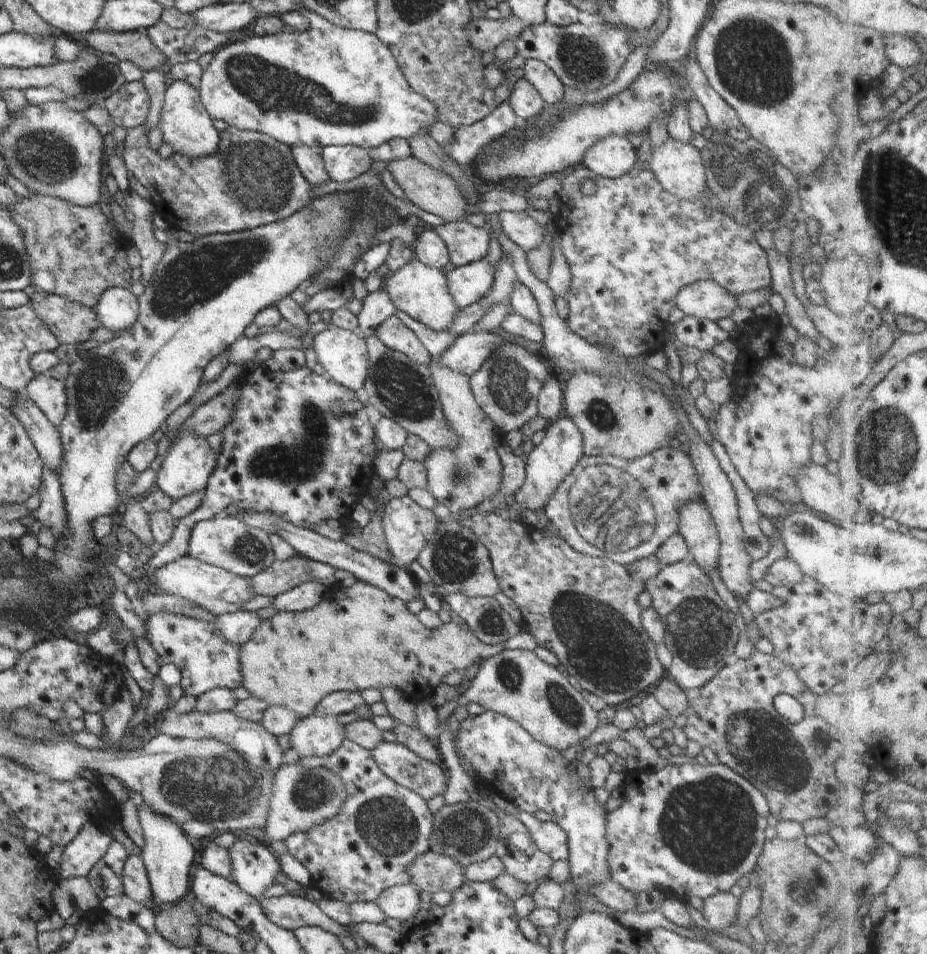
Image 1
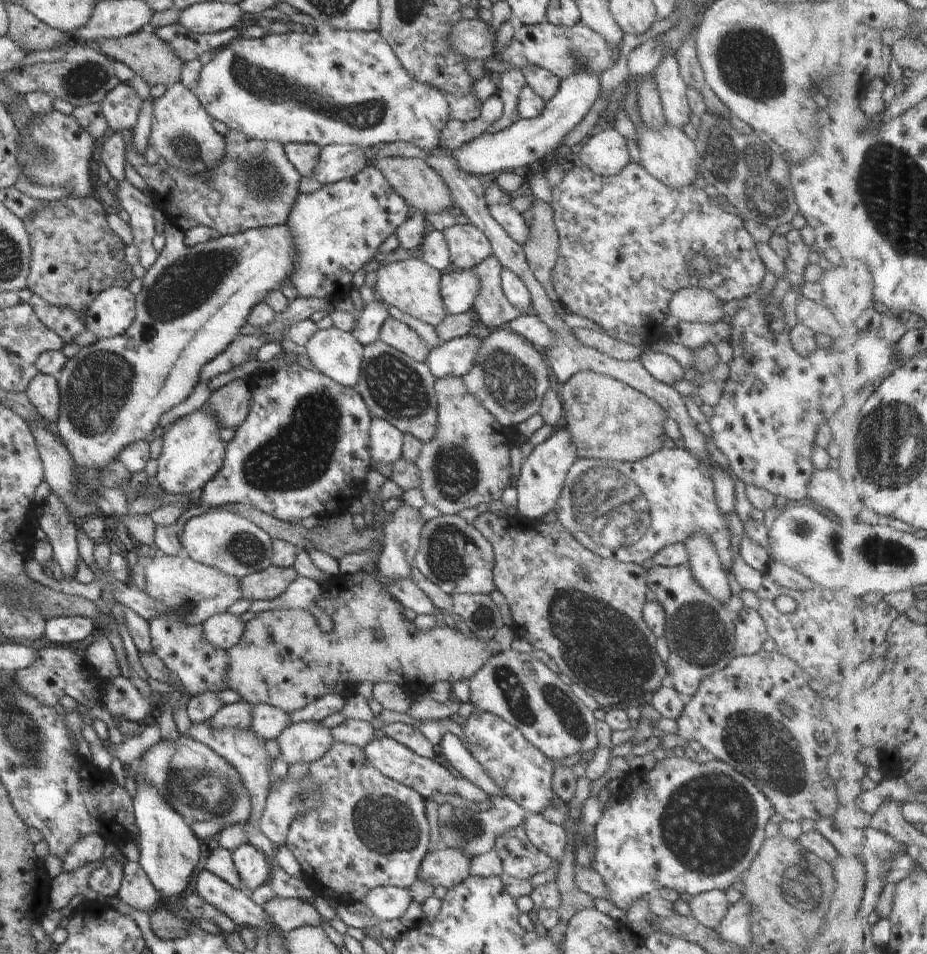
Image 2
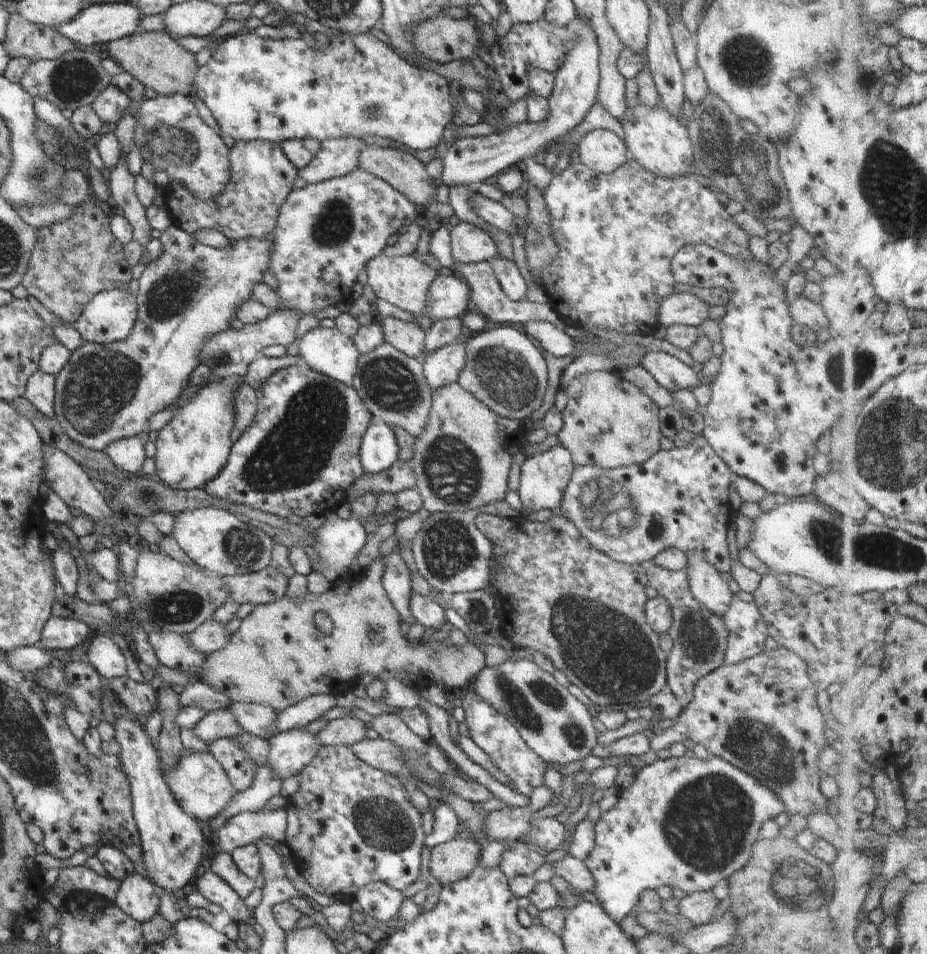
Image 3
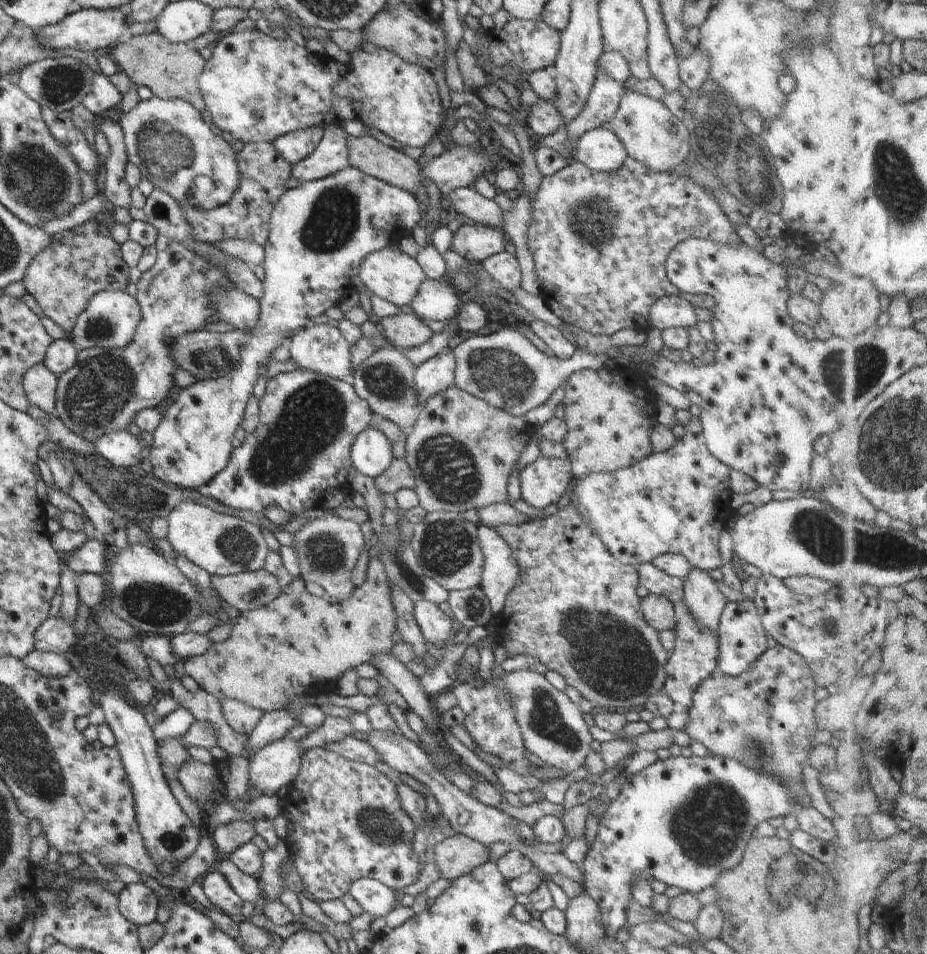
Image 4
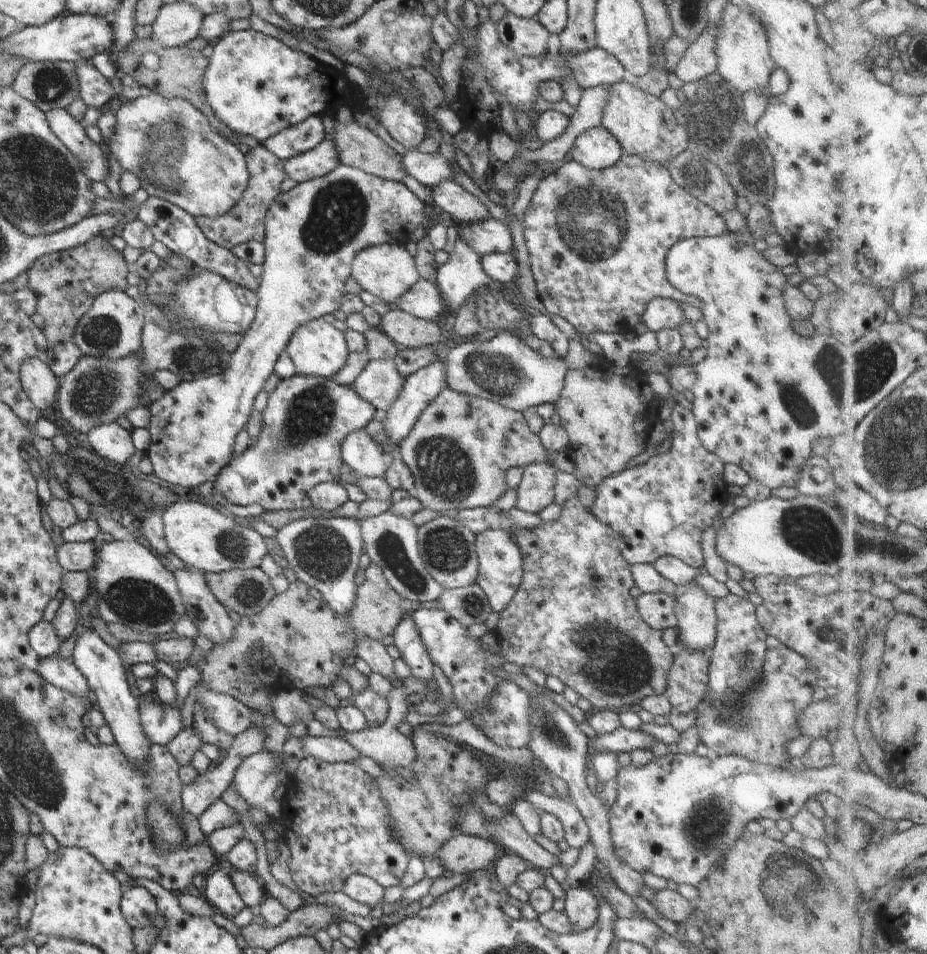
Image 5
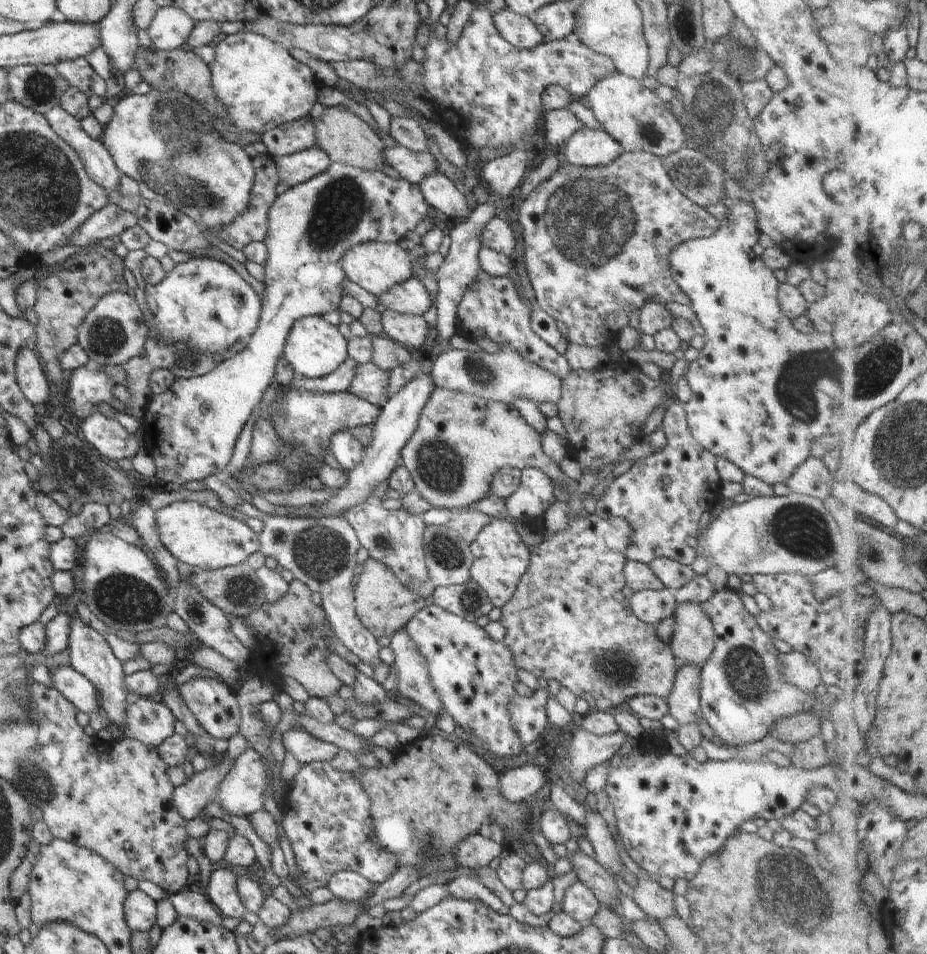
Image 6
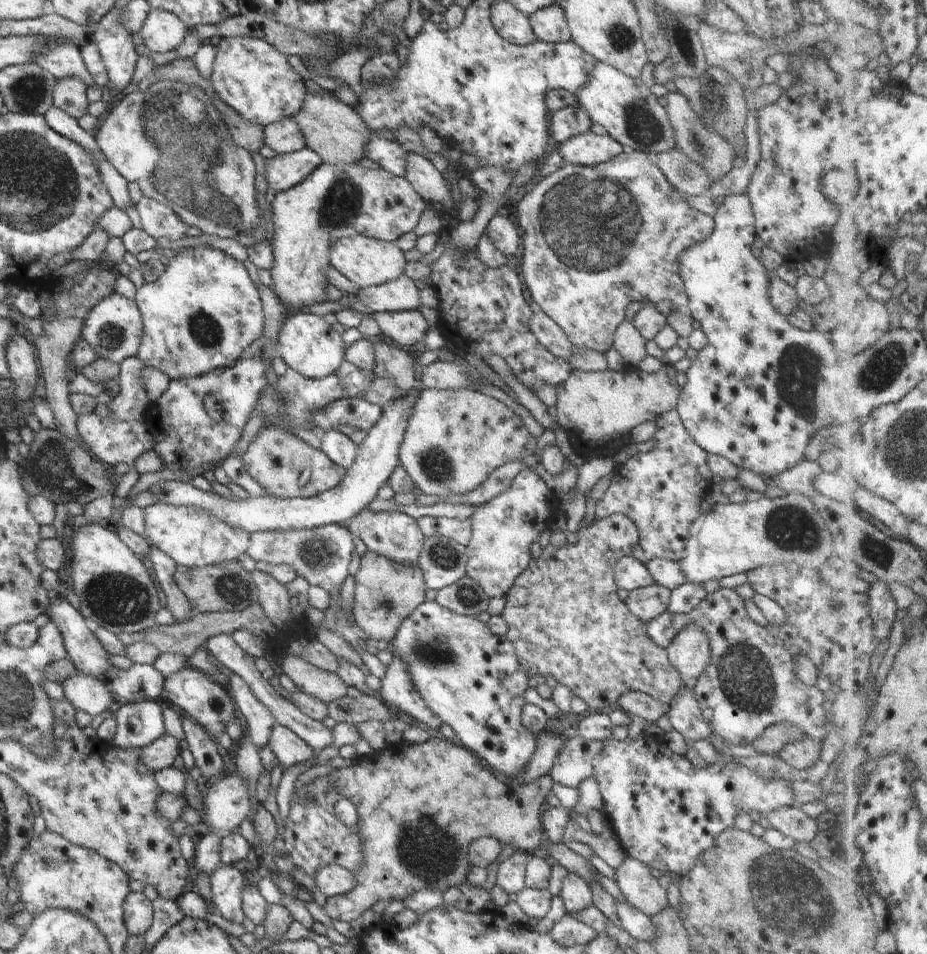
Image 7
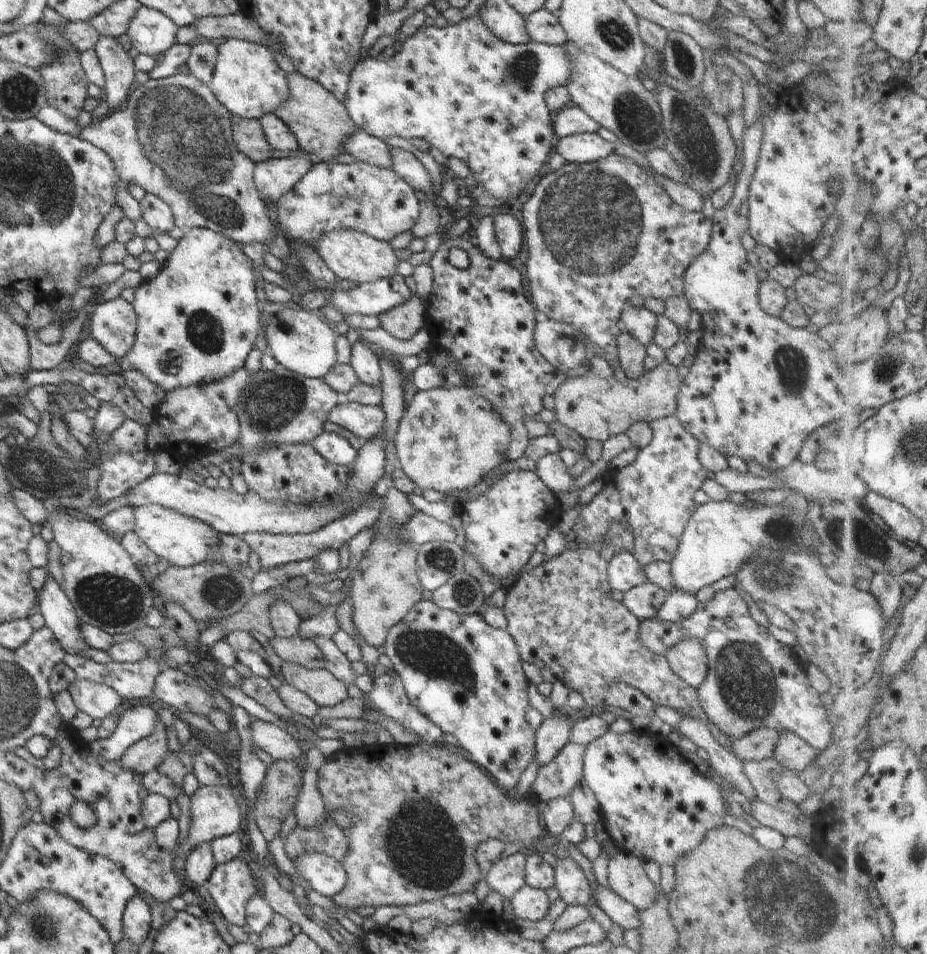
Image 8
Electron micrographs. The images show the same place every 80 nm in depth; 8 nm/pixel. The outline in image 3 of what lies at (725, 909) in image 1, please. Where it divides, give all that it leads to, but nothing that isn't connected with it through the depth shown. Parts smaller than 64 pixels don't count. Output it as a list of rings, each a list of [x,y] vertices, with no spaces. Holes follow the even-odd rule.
[[[710,891],[691,893],[679,900],[678,914],[694,926],[709,924],[714,921],[719,900]]]

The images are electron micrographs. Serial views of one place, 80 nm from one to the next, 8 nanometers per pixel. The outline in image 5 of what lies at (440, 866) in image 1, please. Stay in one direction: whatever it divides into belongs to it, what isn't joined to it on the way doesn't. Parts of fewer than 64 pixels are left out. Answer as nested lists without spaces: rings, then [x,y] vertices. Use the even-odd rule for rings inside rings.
[[[458,833],[437,850],[437,859],[454,874],[472,874],[492,864],[502,850],[496,843]]]

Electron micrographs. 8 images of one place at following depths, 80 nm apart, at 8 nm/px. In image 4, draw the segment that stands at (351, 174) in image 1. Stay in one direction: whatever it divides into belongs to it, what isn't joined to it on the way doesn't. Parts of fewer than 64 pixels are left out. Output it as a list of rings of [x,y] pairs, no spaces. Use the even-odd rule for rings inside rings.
[[[340,125],[327,126],[314,152],[305,160],[291,166],[291,176],[302,183],[313,182],[350,167],[348,136]]]

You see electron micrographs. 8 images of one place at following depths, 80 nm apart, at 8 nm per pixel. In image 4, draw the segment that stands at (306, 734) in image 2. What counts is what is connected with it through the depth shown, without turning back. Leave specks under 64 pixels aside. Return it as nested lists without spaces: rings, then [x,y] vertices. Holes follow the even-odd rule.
[[[285,737],[268,744],[256,752],[254,759],[249,761],[249,786],[255,785],[262,795],[276,793],[283,786],[289,787],[299,774],[304,756],[305,752],[302,750],[299,740]]]

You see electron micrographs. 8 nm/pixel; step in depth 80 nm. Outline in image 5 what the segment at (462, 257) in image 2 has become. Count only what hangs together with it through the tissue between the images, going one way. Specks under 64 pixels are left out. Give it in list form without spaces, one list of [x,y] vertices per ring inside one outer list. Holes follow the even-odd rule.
[[[494,218],[464,226],[459,230],[459,238],[480,256],[511,253],[514,248],[510,230]]]

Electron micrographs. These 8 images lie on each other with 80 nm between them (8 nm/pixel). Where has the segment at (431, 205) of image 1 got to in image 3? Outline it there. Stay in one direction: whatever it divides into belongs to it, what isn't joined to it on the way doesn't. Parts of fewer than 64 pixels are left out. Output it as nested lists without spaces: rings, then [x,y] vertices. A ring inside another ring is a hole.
[[[366,142],[364,148],[358,154],[358,169],[362,169],[390,184],[392,188],[406,196],[412,204],[416,204],[423,214],[426,213],[424,207],[426,202],[436,201],[437,189],[434,182],[432,182],[433,178],[428,176],[425,165],[414,154],[409,155],[395,148],[382,147],[378,145],[378,142]]]

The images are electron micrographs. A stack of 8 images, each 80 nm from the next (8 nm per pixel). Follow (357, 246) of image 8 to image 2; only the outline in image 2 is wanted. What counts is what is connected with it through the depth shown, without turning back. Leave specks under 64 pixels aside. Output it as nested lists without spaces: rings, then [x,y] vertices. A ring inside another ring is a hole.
[[[419,257],[388,262],[376,270],[375,296],[379,301],[394,306],[425,324],[438,326],[447,316],[440,296],[440,276],[438,270],[425,264]]]

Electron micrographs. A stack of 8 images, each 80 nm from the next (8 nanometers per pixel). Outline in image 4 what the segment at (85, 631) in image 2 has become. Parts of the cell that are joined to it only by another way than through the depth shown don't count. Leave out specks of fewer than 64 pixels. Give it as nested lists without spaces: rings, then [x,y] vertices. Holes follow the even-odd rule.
[[[60,616],[48,617],[36,629],[35,648],[47,653],[65,653],[80,639],[74,631],[74,622],[69,623]]]

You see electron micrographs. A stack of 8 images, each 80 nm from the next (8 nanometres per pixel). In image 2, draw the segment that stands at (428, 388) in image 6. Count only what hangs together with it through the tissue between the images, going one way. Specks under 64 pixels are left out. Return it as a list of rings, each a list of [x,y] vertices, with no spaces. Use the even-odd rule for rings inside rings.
[[[468,335],[441,343],[429,352],[425,364],[435,380],[446,376],[462,378],[474,366],[480,344],[481,338]]]

